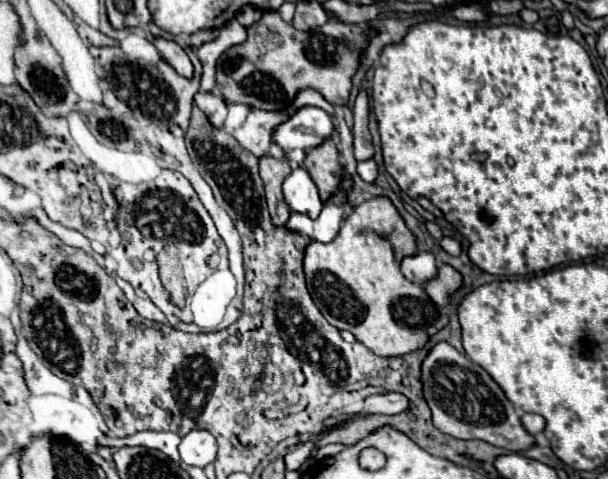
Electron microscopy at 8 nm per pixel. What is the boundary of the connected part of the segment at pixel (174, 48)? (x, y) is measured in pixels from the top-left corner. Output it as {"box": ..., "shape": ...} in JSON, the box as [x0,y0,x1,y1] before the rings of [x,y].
{"box":[154,38,194,78],"shape":[[[154,38],[154,44],[156,48],[162,52],[164,60],[184,78],[192,78],[194,74],[194,66],[190,62],[190,58],[186,56],[186,52],[176,44],[176,42],[170,42],[170,40],[164,40],[164,38]]]}

